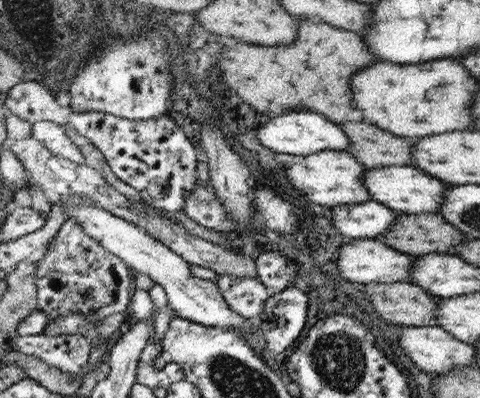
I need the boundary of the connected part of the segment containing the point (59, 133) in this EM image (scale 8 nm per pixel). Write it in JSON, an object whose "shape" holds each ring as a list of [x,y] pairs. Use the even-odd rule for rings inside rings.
{"shape":[[[41,121],[34,124],[33,137],[60,157],[71,159],[76,163],[86,163],[84,151],[66,135],[66,128],[55,121]]]}

